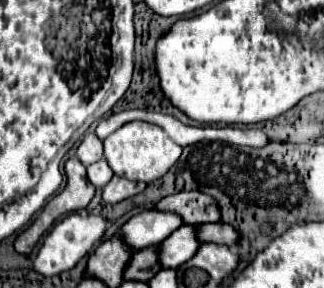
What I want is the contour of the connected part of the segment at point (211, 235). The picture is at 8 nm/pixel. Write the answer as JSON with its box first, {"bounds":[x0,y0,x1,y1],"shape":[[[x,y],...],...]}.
{"bounds":[197,223,237,245],"shape":[[[203,223],[197,227],[197,237],[201,243],[221,243],[221,245],[233,245],[237,239],[235,229],[225,223]]]}

